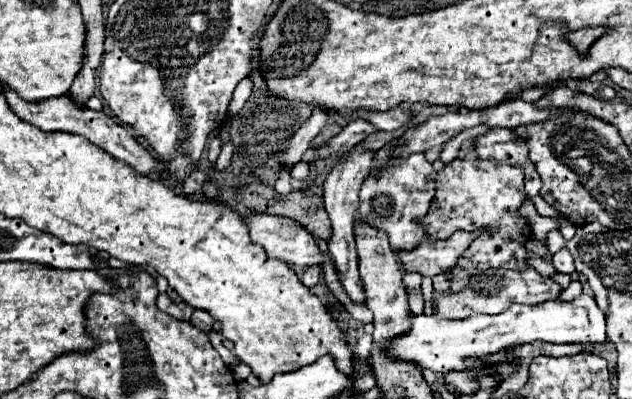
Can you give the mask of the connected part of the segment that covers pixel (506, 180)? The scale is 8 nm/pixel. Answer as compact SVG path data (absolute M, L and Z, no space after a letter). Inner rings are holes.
M472 140L464 142L460 154L448 162L436 176L436 208L430 208L426 216L426 234L446 240L454 230L476 230L482 226L496 228L494 236L482 234L478 236L466 254L458 260L458 264L446 272L452 278L452 290L460 290L466 284L470 274L478 274L486 268L516 268L522 270L524 262L534 266L540 274L552 276L556 268L544 262L540 256L528 252L522 244L528 240L528 222L518 216L518 208L526 198L524 192L524 174L516 166L506 166L500 162L480 160L474 154ZM526 228L526 236L524 236Z

